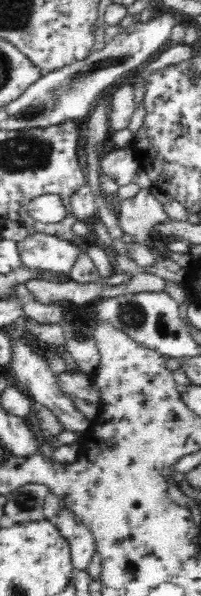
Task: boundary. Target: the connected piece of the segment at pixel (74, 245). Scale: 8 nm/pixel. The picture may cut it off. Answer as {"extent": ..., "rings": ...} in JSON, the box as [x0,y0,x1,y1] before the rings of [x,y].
{"extent":[16,233,80,272],"rings":[[[35,233],[16,242],[23,266],[35,270],[66,272],[79,254],[80,242],[63,240],[55,235]]]}

